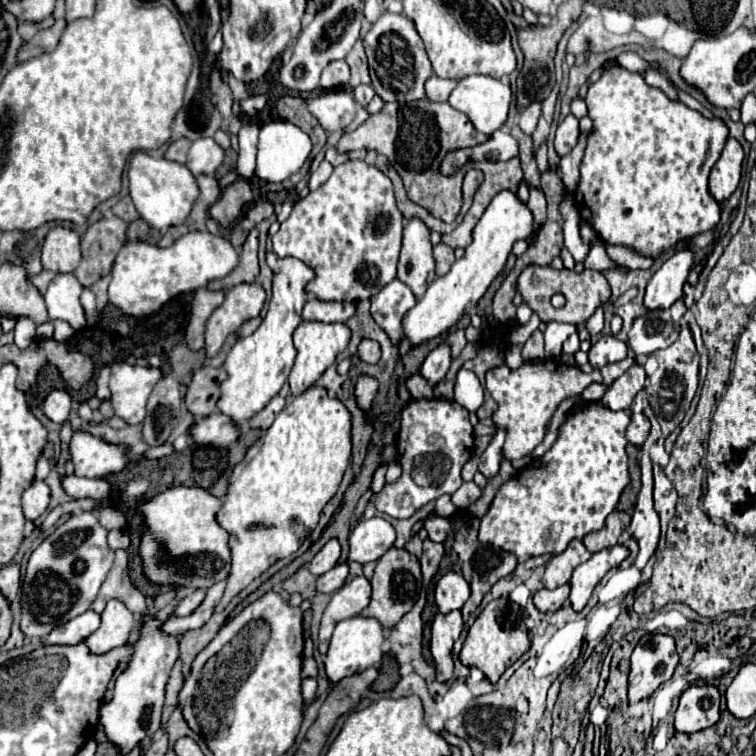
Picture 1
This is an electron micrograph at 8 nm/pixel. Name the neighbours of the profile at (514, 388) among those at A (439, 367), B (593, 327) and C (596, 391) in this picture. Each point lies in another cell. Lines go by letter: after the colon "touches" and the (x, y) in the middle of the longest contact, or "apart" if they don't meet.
A: apart
B: apart
C: touches (590, 384)

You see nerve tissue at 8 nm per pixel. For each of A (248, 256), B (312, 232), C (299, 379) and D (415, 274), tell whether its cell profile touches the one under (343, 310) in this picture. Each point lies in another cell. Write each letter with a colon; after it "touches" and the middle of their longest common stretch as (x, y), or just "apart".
A: apart
B: touches (330, 301)
C: touches (324, 321)
D: apart

